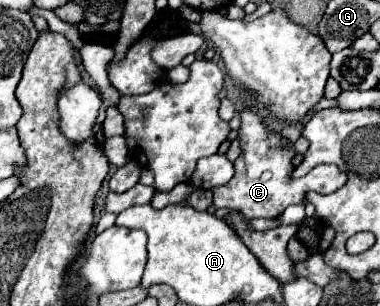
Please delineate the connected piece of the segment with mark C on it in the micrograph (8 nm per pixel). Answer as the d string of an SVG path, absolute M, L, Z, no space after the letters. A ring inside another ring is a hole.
M243 108L239 112L241 116L241 128L239 128L239 144L241 144L241 154L235 160L235 176L213 190L213 204L217 208L231 208L241 212L245 218L277 218L283 214L283 210L291 204L301 204L305 200L305 194L315 190L321 194L333 192L329 186L339 190L347 182L347 174L341 172L333 164L319 164L313 168L313 174L307 174L305 178L293 180L293 156L295 148L293 144L281 136L275 134L265 124L265 118L255 110L255 108Z

